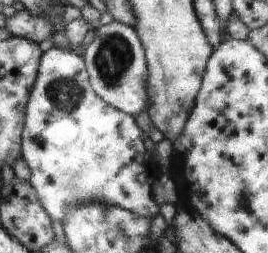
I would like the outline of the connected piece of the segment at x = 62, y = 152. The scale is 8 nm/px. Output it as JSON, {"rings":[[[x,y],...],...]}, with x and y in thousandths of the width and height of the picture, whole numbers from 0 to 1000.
{"rings":[[[194,182],[157,206],[134,320],[119,336],[104,407],[90,439],[78,601],[116,668],[112,723],[157,802],[157,818],[201,874],[239,874],[261,826],[321,802],[433,810],[463,830],[593,846],[597,814],[567,779],[567,731],[597,692],[597,652],[545,593],[530,518],[504,470],[373,391],[343,352],[321,253],[302,209],[239,202]]]}

